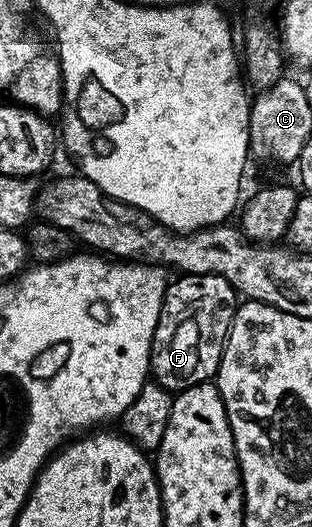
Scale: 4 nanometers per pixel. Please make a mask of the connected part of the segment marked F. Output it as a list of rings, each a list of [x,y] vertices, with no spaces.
[[[180,274],[164,291],[162,312],[152,337],[150,374],[159,386],[179,392],[199,382],[215,379],[216,369],[228,338],[238,295],[222,276]]]

